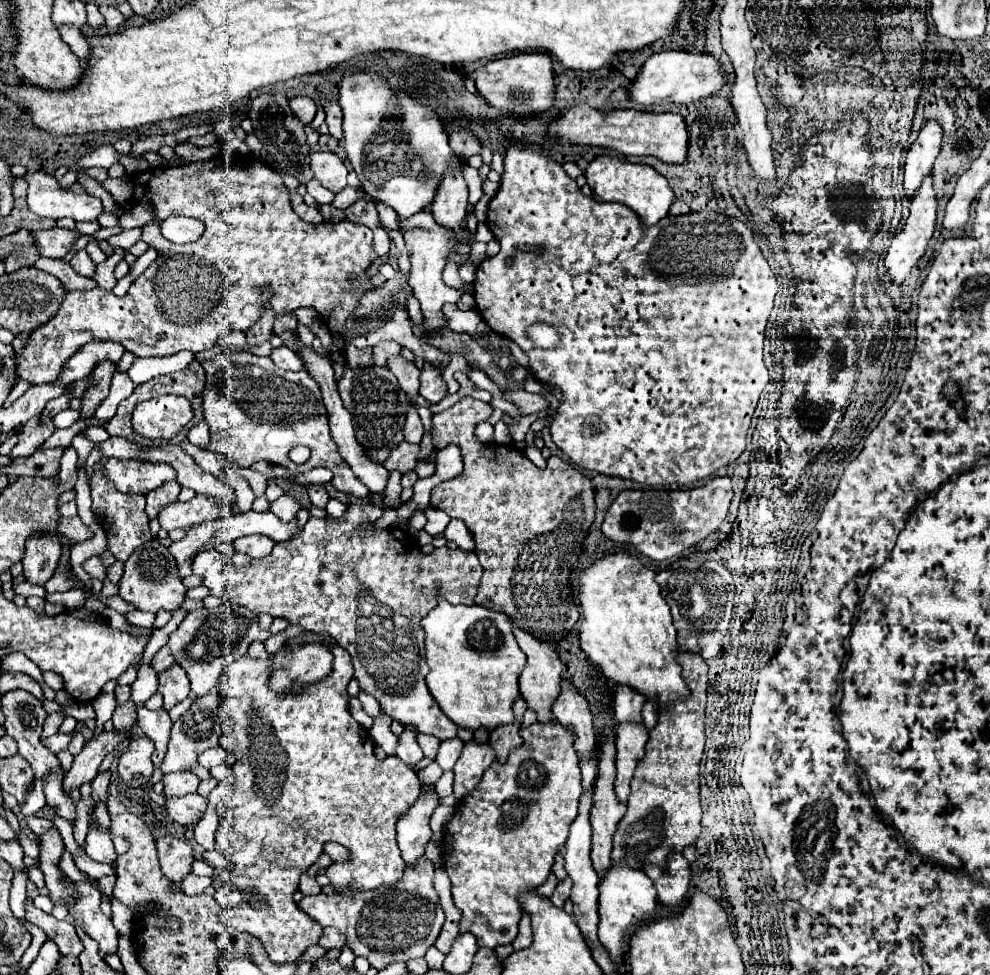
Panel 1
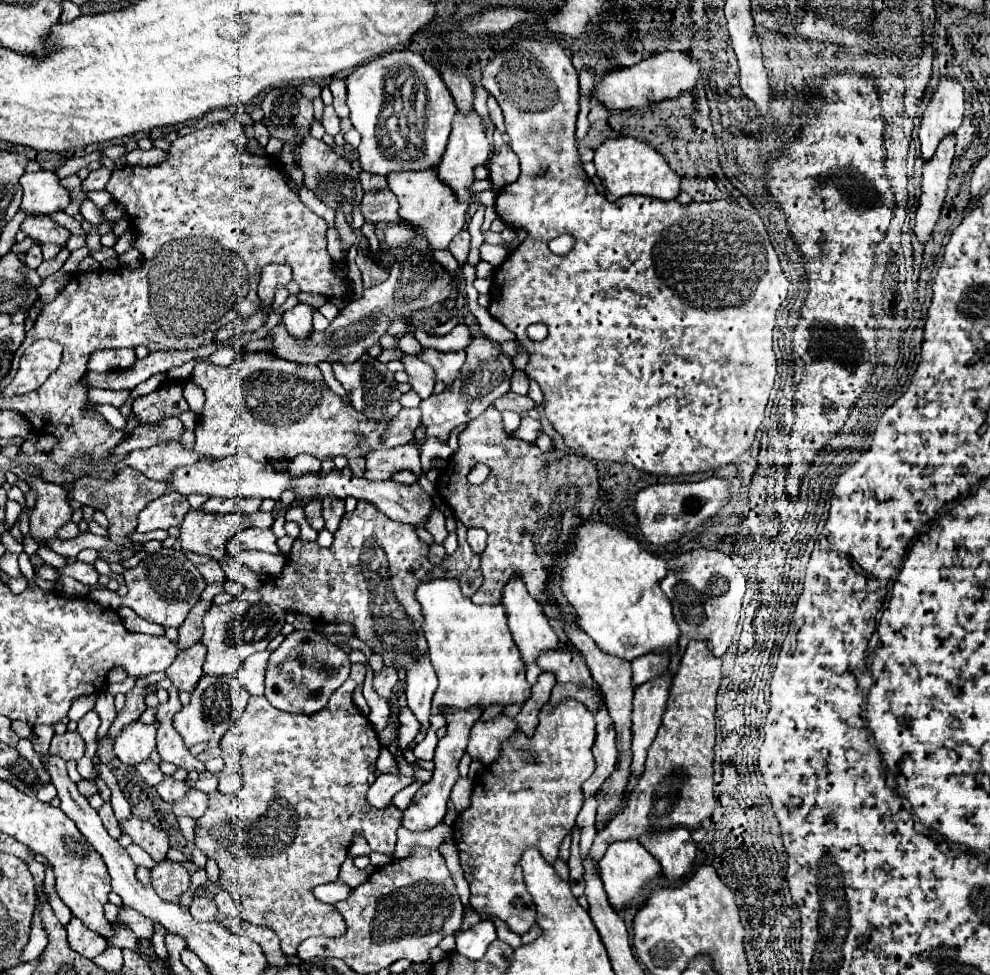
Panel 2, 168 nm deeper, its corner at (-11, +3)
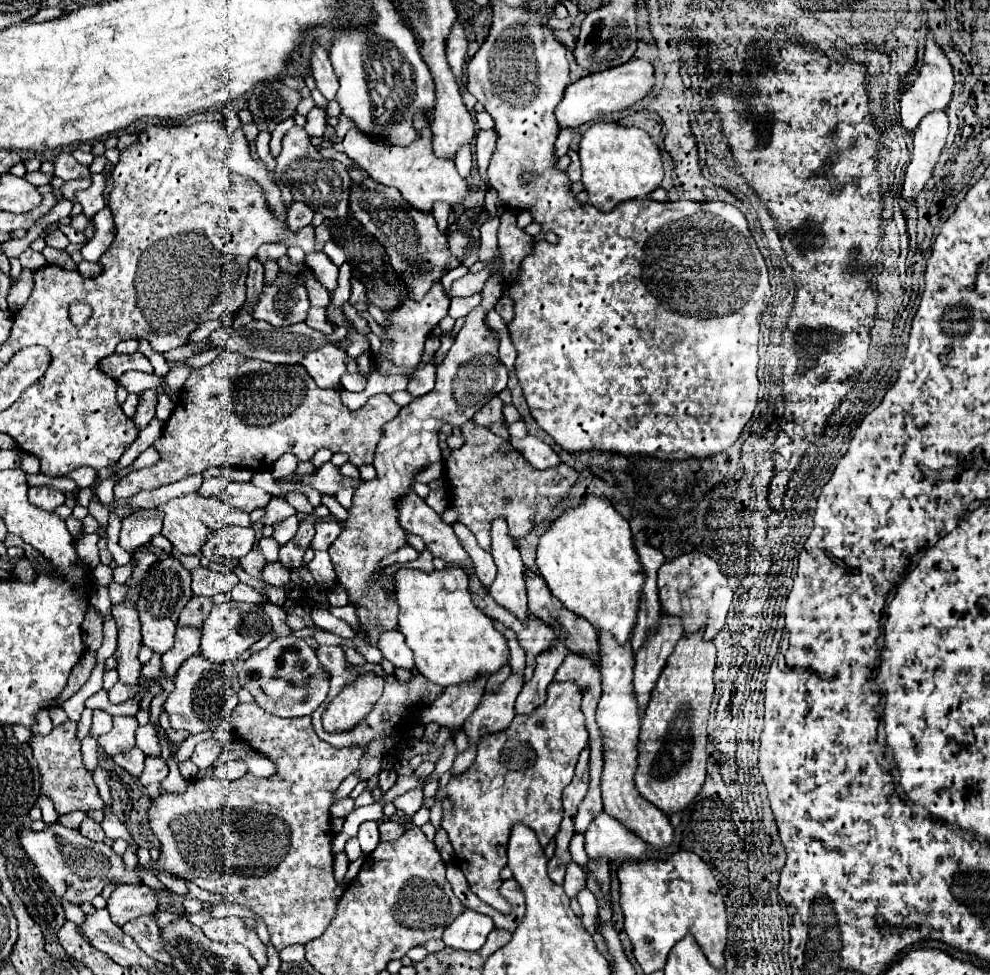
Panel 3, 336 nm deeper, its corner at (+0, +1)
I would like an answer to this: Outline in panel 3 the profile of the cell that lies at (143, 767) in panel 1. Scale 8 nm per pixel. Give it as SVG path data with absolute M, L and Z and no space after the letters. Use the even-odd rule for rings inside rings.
M116 716L112 730L108 734L100 736L98 744L106 750L108 756L128 752L128 750L132 750L136 746L136 730L138 730L136 718Z

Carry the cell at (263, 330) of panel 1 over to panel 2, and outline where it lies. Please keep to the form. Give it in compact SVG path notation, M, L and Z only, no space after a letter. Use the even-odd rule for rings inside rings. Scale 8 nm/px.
M269 264L261 270L259 282L259 298L269 306L273 302L273 294L279 286L287 286L291 280L291 268L287 264Z

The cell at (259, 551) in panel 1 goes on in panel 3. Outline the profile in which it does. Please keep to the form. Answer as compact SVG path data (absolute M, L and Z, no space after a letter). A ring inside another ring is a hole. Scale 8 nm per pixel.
M226 526L220 532L208 536L206 544L202 546L202 556L214 560L216 556L226 558L242 558L254 546L254 528L240 528L240 526Z

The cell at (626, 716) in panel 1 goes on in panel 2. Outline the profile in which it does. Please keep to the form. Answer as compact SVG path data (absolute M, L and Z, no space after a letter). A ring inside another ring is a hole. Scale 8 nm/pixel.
M649 652L649 654L643 654L641 658L635 658L631 664L633 664L633 684L641 686L643 682L647 682L667 670L669 654Z

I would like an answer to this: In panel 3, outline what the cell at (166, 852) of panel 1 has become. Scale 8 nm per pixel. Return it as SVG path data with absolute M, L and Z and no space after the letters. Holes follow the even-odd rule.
M144 882L120 884L108 898L106 908L112 916L112 922L116 926L124 926L128 920L134 920L136 916L154 912L158 908L158 902L158 894Z

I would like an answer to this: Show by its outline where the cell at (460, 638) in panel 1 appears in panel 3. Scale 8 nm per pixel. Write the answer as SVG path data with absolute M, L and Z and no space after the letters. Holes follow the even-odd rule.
M402 568L394 574L394 580L396 580L396 598L398 598L398 606L400 606L400 612L398 612L398 630L406 636L406 644L412 648L414 652L414 662L416 662L416 668L418 672L428 678L432 684L436 686L456 686L456 684L462 684L462 682L472 682L476 678L490 678L494 672L500 672L508 662L510 662L510 650L508 650L508 644L506 644L506 638L492 626L492 620L482 612L478 610L472 600L470 600L470 592L468 592L468 574L462 570L462 568L444 568L444 570L434 570L432 574L426 574L422 570L412 570L412 568Z

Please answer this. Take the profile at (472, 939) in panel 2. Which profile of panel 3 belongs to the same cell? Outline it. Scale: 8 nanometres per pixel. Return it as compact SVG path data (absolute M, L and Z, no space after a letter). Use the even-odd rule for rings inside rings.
M464 910L462 916L458 916L446 930L444 930L444 944L454 950L464 952L476 952L484 942L486 936L494 930L494 922L478 912Z

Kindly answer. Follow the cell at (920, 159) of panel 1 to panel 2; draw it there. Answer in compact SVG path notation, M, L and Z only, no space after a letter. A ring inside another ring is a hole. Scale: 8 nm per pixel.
M941 78L933 90L931 102L927 104L921 124L919 124L919 140L923 160L935 154L935 146L939 138L947 134L947 130L957 130L963 120L963 86L955 78Z

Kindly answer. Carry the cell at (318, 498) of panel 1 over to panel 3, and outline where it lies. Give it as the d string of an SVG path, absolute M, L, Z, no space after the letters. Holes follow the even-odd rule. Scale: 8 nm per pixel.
M330 514L330 516L326 516L326 518L316 522L316 534L314 534L310 544L312 544L314 550L328 550L328 546L336 540L338 534L340 534L340 524Z

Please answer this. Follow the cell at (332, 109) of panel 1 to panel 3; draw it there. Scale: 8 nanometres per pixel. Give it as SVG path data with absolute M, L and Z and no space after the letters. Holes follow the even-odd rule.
M316 48L314 54L312 54L312 74L314 74L316 86L324 94L324 98L334 100L336 90L338 90L338 78L334 74L332 64L330 64L328 52L322 50L322 48Z

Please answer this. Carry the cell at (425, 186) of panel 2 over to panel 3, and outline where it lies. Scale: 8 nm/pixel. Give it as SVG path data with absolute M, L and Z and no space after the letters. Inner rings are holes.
M420 114L414 118L416 130L420 130L420 138L410 144L410 146L384 146L382 142L374 142L360 130L352 128L346 132L342 144L344 144L344 154L358 162L360 168L364 168L376 182L384 186L394 186L400 190L402 198L416 210L420 212L432 212L434 202L448 202L450 206L460 204L468 194L470 186L468 182L456 172L454 162L436 158L432 152L432 132L428 126L428 120Z

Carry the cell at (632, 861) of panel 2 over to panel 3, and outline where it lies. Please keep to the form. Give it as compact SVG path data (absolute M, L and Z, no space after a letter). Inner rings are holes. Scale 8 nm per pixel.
M598 814L586 832L586 854L588 858L606 858L610 864L614 860L644 860L646 844L634 836L628 828L620 826L618 820L608 814Z

